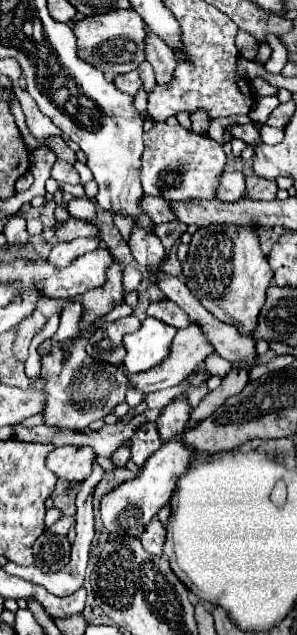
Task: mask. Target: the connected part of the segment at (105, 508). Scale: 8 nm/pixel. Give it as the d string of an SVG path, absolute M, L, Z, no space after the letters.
M168 442L156 454L152 454L140 468L140 474L128 482L118 484L114 490L104 494L100 502L100 516L104 528L112 536L140 536L144 526L156 516L156 512L170 502L176 488L176 480L186 472L192 462L192 452L182 442Z

